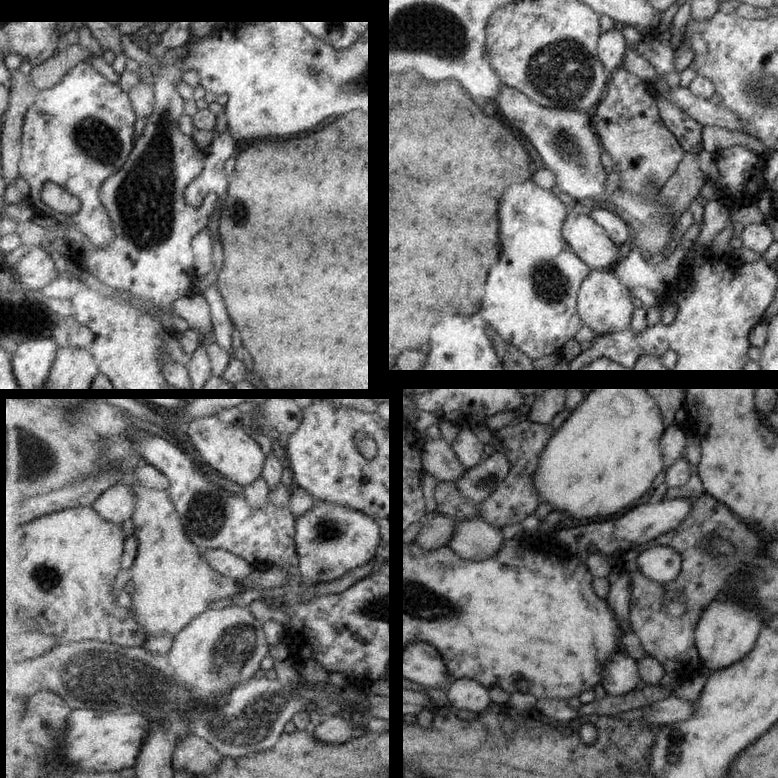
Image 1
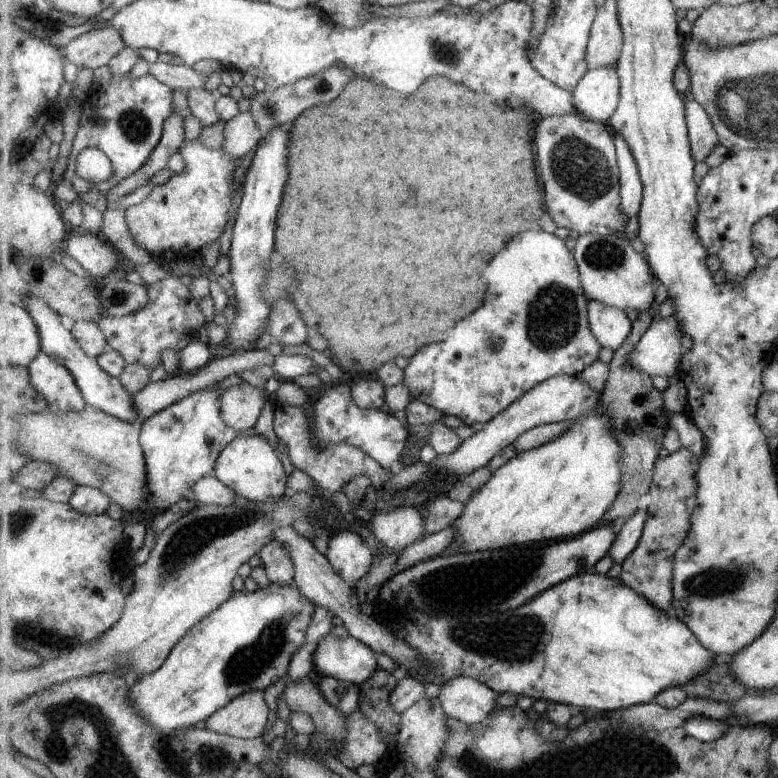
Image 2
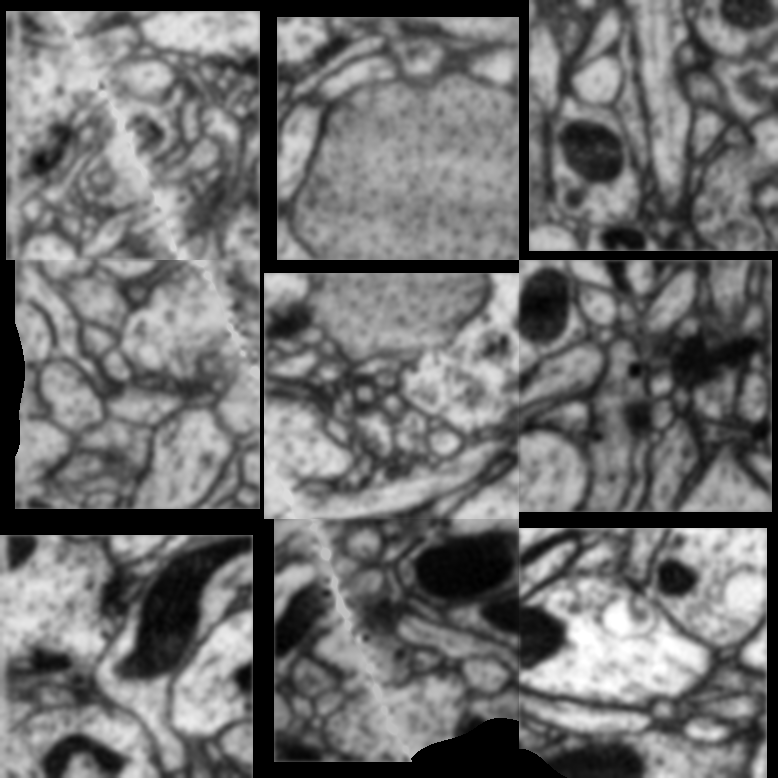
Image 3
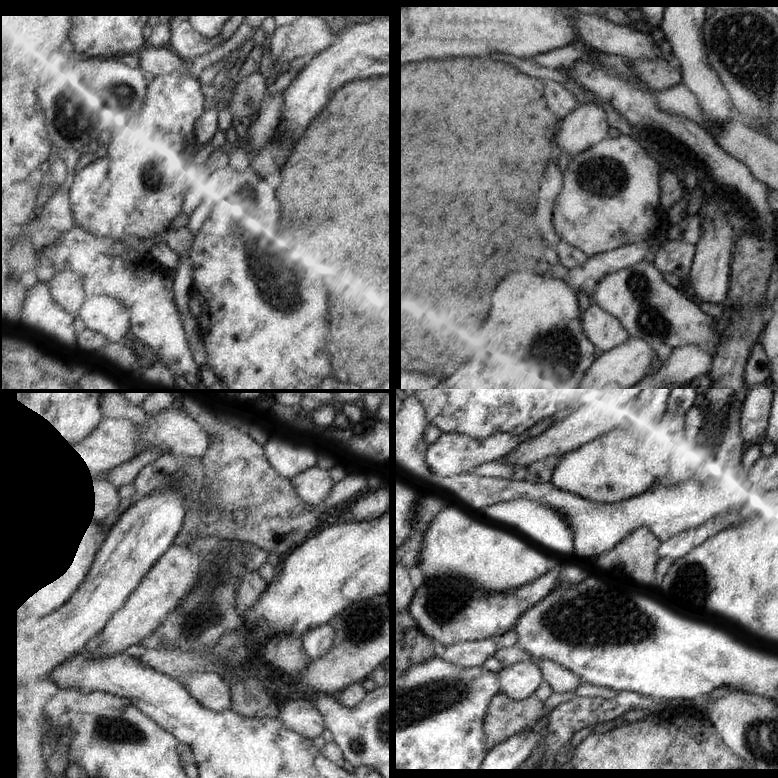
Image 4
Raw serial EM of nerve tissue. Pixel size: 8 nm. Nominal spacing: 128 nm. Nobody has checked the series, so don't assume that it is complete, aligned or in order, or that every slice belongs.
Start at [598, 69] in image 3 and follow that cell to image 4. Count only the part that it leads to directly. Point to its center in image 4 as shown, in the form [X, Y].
[589, 125]

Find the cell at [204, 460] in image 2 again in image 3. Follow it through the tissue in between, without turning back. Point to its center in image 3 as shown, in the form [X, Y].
[191, 451]

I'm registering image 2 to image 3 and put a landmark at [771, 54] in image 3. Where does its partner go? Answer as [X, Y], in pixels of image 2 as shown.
[765, 73]

